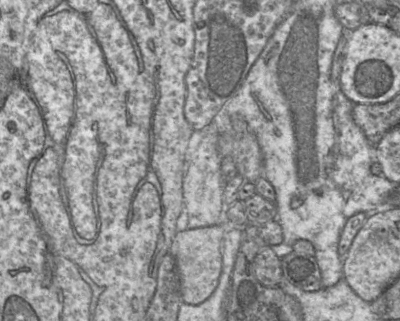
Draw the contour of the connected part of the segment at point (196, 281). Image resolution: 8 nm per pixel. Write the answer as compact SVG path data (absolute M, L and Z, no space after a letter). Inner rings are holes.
M224 220L214 226L187 229L176 233L169 253L176 262L183 302L190 305L201 304L215 291L222 273L224 236L228 231L237 228L239 227L234 223Z

